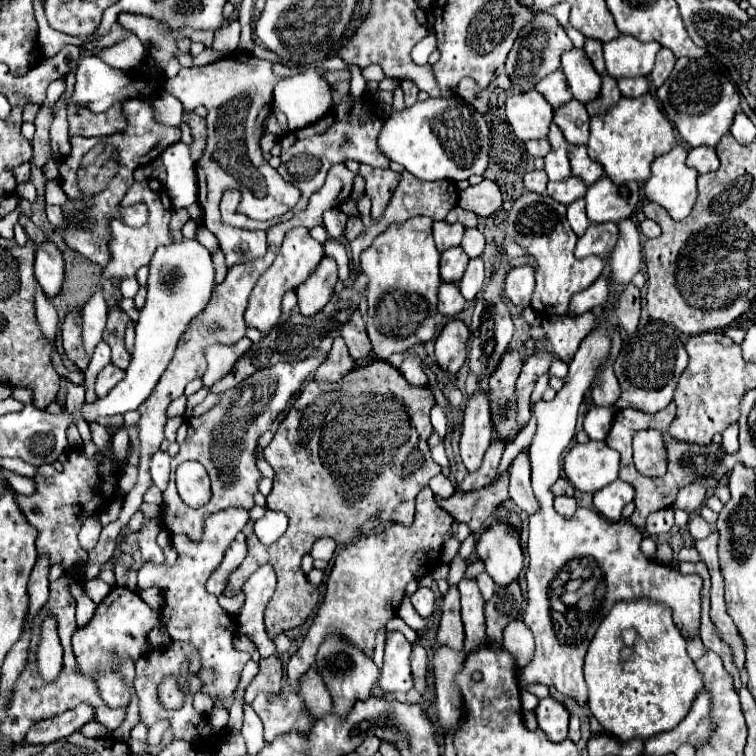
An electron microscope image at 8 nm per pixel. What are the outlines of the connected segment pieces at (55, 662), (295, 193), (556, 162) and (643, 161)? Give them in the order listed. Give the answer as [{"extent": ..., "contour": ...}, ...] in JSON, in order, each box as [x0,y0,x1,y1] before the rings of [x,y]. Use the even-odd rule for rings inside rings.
[{"extent":[37,614,63,682],"contour":[[[49,614],[41,624],[41,640],[37,646],[37,668],[45,681],[53,682],[63,668],[63,646],[57,634],[57,618]]]},{"extent":[163,52,301,266],"contour":[[[233,52],[217,62],[195,68],[181,68],[175,78],[165,78],[163,88],[181,100],[185,110],[198,106],[209,110],[207,122],[207,146],[197,166],[199,178],[199,206],[203,208],[203,226],[215,234],[219,247],[225,254],[227,266],[263,258],[267,252],[267,234],[263,230],[239,230],[225,226],[219,218],[219,202],[223,192],[241,192],[241,214],[255,220],[281,218],[297,204],[301,190],[283,180],[275,168],[263,158],[259,146],[263,136],[265,118],[271,114],[271,94],[279,76],[273,74],[271,62],[259,60],[249,52]]]},{"extent":[545,124,571,180],"contour":[[[551,124],[549,136],[551,152],[545,156],[545,172],[549,180],[565,180],[571,176],[571,166],[569,166],[569,152],[567,152],[567,140],[563,132],[559,130],[557,124]]]},{"extent":[587,94,675,184],"contour":[[[643,94],[639,98],[621,98],[613,108],[605,114],[597,114],[591,118],[591,138],[587,142],[589,158],[599,162],[605,174],[615,182],[623,184],[629,180],[647,180],[651,162],[669,152],[675,144],[673,124],[665,118],[657,102],[651,94]]]}]

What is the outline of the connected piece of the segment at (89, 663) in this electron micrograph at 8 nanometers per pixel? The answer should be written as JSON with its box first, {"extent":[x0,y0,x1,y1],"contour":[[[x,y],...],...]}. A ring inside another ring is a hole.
{"extent":[73,586,159,706],"contour":[[[117,586],[97,606],[93,620],[85,628],[79,628],[73,634],[73,652],[77,656],[77,664],[79,664],[81,672],[97,676],[99,692],[101,692],[101,698],[105,700],[105,704],[109,704],[109,706],[127,706],[129,704],[131,692],[123,686],[123,682],[117,674],[117,666],[123,656],[131,656],[133,660],[137,660],[143,654],[143,644],[147,640],[147,634],[155,626],[159,626],[159,612],[153,612],[139,598],[139,594],[131,592],[129,588]],[[111,650],[117,652],[115,660],[107,658],[107,652],[111,652]]]}

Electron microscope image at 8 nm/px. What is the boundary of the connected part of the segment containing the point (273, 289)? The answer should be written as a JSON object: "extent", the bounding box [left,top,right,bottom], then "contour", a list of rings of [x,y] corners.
{"extent":[245,228,325,334],"contour":[[[293,228],[287,232],[283,246],[275,258],[275,262],[271,264],[271,268],[263,274],[263,278],[255,284],[251,296],[249,296],[249,306],[245,310],[245,322],[247,326],[255,326],[259,328],[263,334],[267,334],[279,320],[281,316],[281,298],[285,292],[295,290],[301,282],[305,282],[315,268],[321,264],[325,256],[325,246],[317,240],[313,240],[309,236],[307,228]]]}

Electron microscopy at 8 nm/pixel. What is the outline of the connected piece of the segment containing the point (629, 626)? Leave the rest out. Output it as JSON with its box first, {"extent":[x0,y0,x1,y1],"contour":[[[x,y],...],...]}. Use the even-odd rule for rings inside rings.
{"extent":[585,598,703,742],"contour":[[[649,598],[617,602],[603,618],[585,656],[585,682],[589,688],[587,704],[591,714],[607,734],[617,736],[623,742],[631,738],[647,740],[655,734],[673,730],[685,718],[695,696],[703,688],[703,676],[685,650],[685,638],[673,622],[673,610],[669,610],[667,604]]]}

